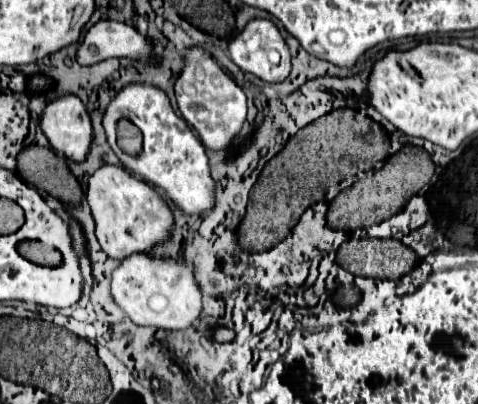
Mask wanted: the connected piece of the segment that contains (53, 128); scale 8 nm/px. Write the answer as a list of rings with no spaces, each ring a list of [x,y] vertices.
[[[64,96],[50,102],[44,110],[40,126],[58,154],[76,164],[86,160],[94,130],[86,106],[78,96]]]

